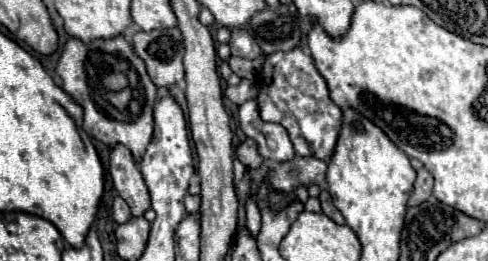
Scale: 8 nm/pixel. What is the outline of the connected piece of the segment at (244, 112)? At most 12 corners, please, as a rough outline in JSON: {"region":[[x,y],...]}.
{"region":[[254,99],[240,105],[240,127],[264,159],[296,155],[286,129],[264,123]]}

